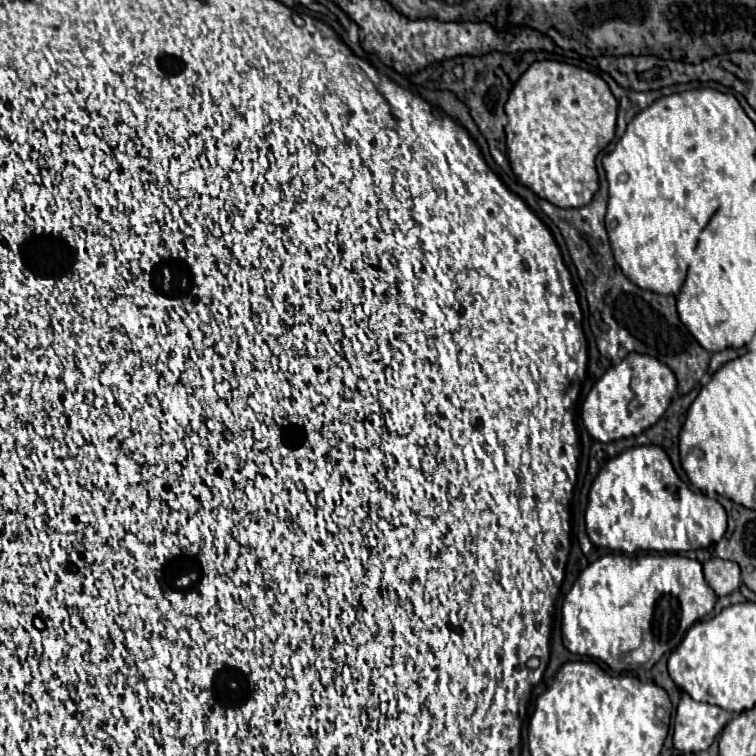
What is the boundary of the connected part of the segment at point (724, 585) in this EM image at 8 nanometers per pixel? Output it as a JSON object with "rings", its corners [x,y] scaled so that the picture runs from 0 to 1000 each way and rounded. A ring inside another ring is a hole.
{"rings":[[[942,737],[931,745],[931,763],[950,790],[966,787],[979,776],[979,750],[971,742]]]}

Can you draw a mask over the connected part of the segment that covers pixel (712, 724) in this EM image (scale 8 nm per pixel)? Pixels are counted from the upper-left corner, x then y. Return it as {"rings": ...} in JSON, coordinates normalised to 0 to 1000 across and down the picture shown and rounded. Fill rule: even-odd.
{"rings":[[[902,917],[892,951],[892,988],[899,996],[934,993],[966,948],[968,943],[937,930],[915,927]]]}

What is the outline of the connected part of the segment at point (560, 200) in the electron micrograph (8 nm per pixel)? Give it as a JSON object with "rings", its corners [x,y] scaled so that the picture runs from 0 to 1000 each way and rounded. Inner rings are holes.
{"rings":[[[709,81],[683,107],[669,134],[672,210],[683,234],[712,261],[738,274],[772,274],[791,253],[788,205],[812,184],[817,134],[799,104],[767,89],[738,81]]]}

